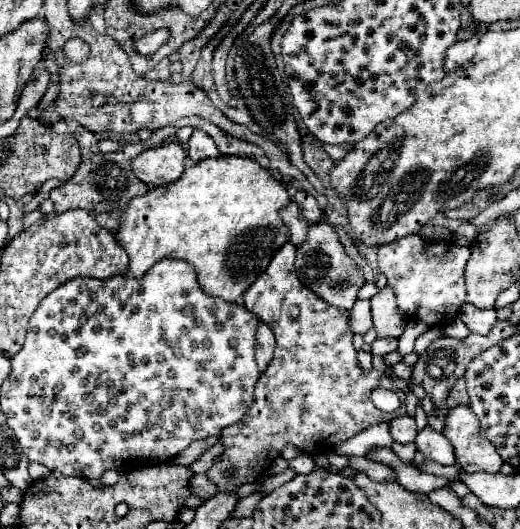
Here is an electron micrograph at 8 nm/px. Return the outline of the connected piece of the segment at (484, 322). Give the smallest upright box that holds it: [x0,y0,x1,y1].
[459,302,497,334]

